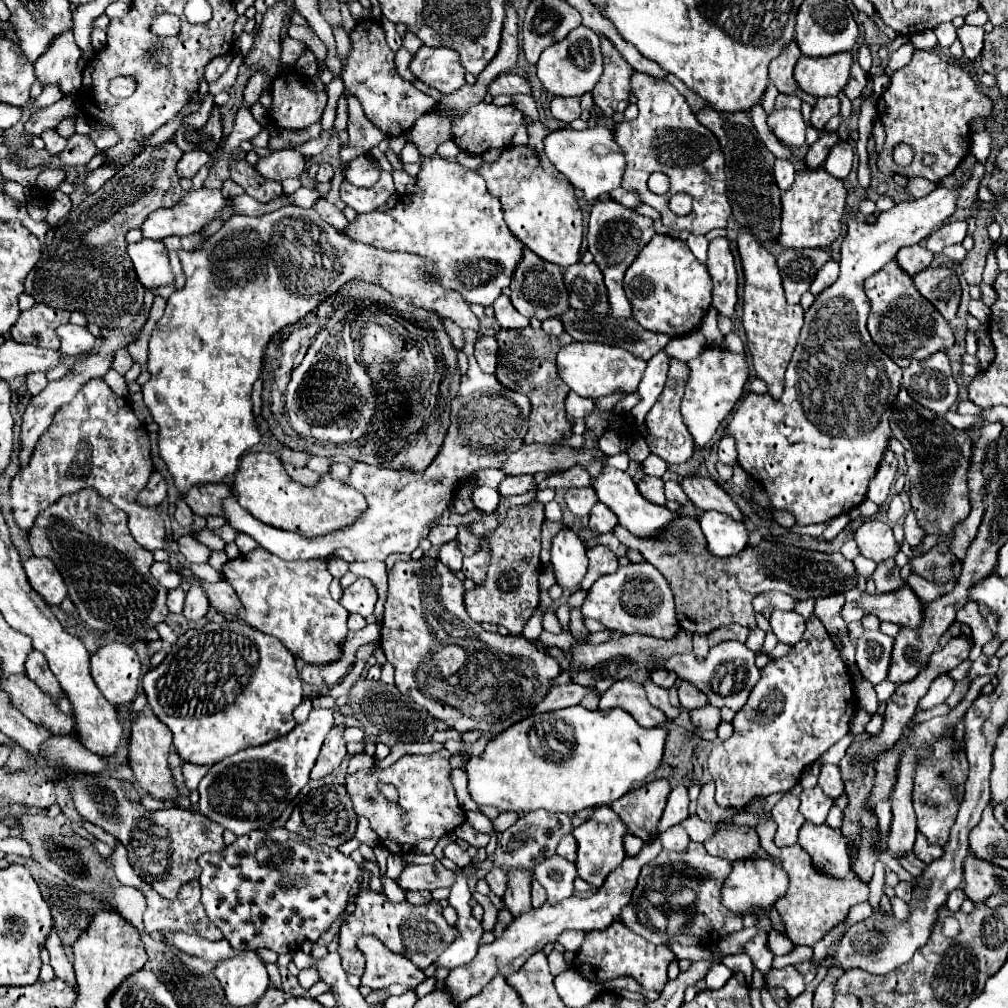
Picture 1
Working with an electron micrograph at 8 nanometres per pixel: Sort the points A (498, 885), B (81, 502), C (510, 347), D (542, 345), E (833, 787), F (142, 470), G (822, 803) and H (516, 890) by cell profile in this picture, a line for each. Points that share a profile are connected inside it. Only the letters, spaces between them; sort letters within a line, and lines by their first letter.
A
B
C D
E
F
G
H

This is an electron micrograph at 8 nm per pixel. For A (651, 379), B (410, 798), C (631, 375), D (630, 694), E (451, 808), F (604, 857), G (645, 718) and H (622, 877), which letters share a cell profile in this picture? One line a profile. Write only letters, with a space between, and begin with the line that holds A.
A
B E
C
D G
F
H

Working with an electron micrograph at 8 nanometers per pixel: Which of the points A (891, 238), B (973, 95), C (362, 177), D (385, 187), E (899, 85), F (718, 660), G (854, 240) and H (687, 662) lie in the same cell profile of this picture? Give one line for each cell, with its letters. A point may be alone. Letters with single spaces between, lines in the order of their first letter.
A G
B E
C
D
F H

